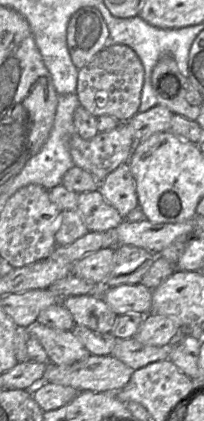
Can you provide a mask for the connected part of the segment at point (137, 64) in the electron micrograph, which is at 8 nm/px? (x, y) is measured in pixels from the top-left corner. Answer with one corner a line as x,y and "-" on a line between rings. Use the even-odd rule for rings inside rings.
108,43
78,72
76,94
79,104
98,117
110,115
128,121
138,111
144,83
144,67
133,49
123,44

